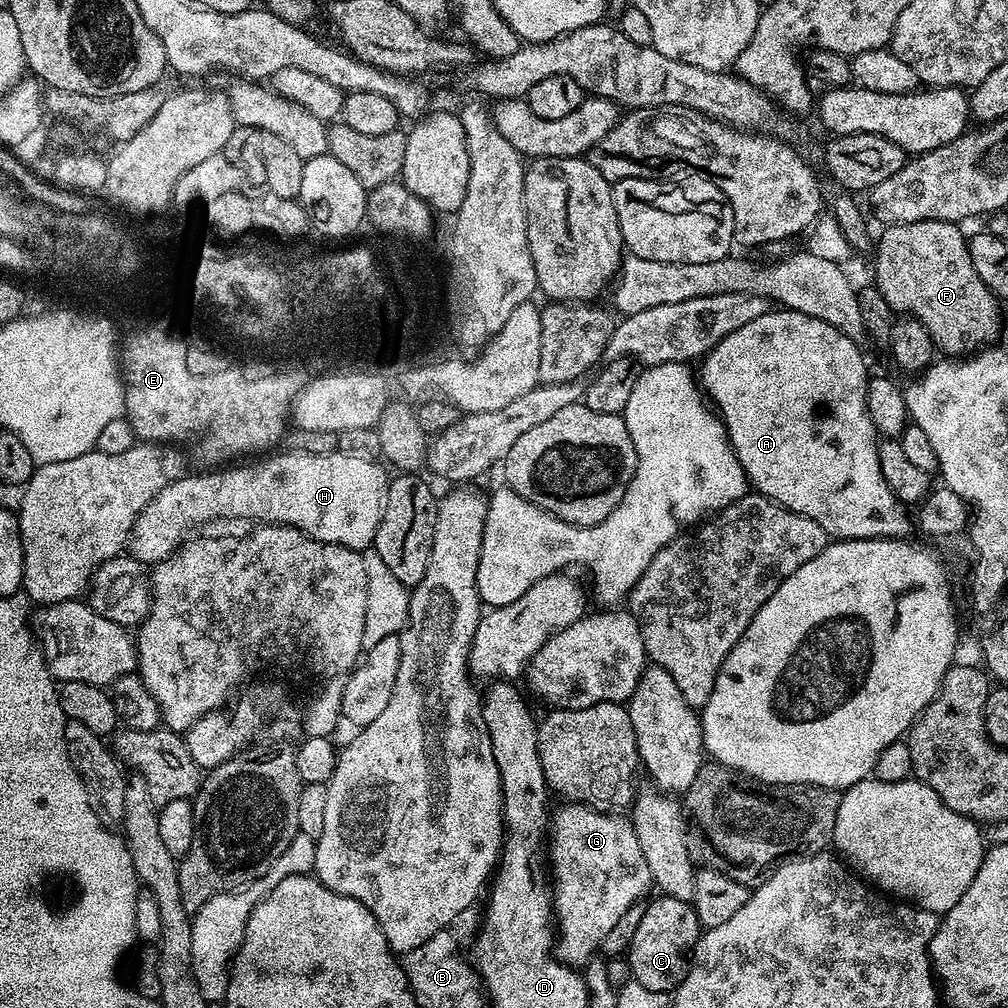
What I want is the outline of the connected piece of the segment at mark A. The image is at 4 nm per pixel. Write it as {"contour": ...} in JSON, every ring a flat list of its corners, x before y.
{"contour":[[770,310,762,314,762,318,754,318,754,322,742,326,742,330,734,330,734,334,724,336,722,342,712,347,711,352,703,357,699,365,701,368,700,372,698,368,698,384,714,405,720,419,724,421,724,430,728,434,728,441,732,443,734,454,738,462,742,462,742,470,749,485,759,495,806,518,814,518,814,522,818,522,818,526,822,526,822,530,836,540,898,540,907,537,908,531,913,531,914,520,906,505,892,493,890,486,886,486,886,478,882,478,878,433,870,422,870,414,866,410,866,390,870,371,868,372,867,366,864,365,864,356,860,351,861,345,846,338,846,334,830,326,830,322,810,318,801,312]]}

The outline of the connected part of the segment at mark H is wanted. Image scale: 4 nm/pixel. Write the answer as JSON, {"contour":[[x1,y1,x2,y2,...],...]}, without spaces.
{"contour":[[284,450,281,456,268,454,251,462,240,462,237,468,224,466,221,472,204,472,201,476,185,474,167,486,142,510,134,522,128,541,130,556,144,566,155,566,172,555,184,543,195,524,237,516,240,520,256,520,260,524,286,524,298,528,310,538,323,544,337,544,363,553,376,543,376,531,384,513,390,476,384,473,383,463,366,458,350,458,339,450,330,454,310,454]]}

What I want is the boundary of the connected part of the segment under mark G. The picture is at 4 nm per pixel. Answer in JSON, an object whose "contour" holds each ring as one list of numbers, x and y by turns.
{"contour":[[571,802,561,805,557,812,555,809,551,813,550,831,546,836,546,860,548,852,548,860,552,863,550,891,554,909,554,951,562,963,581,966,595,952,601,951,606,934,621,921,630,906,641,903,649,895,648,888,651,889,653,883,642,846,638,846,638,834,627,815,596,812,584,804]]}

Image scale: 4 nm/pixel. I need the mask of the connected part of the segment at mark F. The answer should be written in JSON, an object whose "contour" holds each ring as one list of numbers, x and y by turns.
{"contour":[[927,220,926,222,910,222,909,224,889,224,883,229,884,233,878,236,874,244,874,253,876,252,876,280,874,280,874,286,882,294,882,298,886,298,886,302,890,302,893,313,915,316,916,320,930,334,933,345,939,351,941,348,944,351,941,353,948,358,960,358,965,354,975,353,981,346,995,341,992,339,1000,332,1001,301,984,285,982,278,978,278,978,273,974,270,974,262,970,262,970,250,968,249,965,233,960,233,960,228,961,225,959,223,950,220]]}

